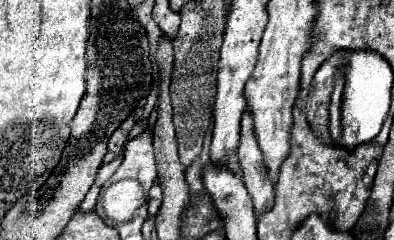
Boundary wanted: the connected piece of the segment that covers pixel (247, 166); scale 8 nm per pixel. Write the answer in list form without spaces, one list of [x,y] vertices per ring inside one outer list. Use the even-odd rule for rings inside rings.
[[[246,111],[242,117],[240,129],[240,145],[236,149],[240,167],[244,171],[246,189],[254,201],[254,213],[260,215],[274,207],[274,185],[268,179],[268,171],[262,161],[262,153],[258,149],[254,131],[252,131],[252,115]]]

